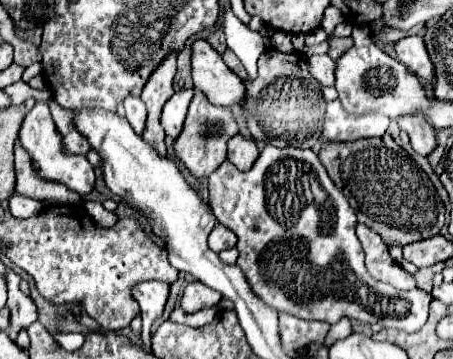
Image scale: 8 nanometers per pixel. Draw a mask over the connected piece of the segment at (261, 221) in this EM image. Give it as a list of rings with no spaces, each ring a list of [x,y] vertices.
[[[267,144],[247,172],[237,170],[225,160],[209,176],[209,206],[217,222],[237,234],[237,266],[241,266],[251,290],[273,310],[329,324],[347,316],[369,324],[379,322],[383,328],[397,328],[409,334],[417,332],[427,322],[431,294],[419,288],[403,292],[385,282],[377,282],[367,274],[365,252],[355,234],[357,218],[313,150],[277,148]]]

